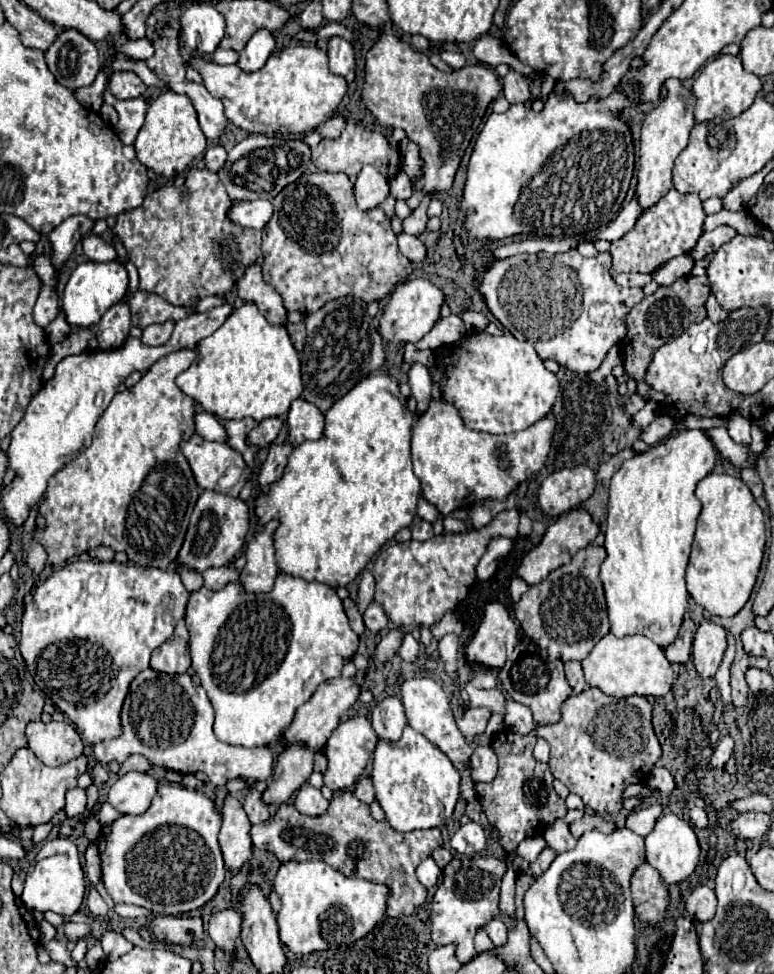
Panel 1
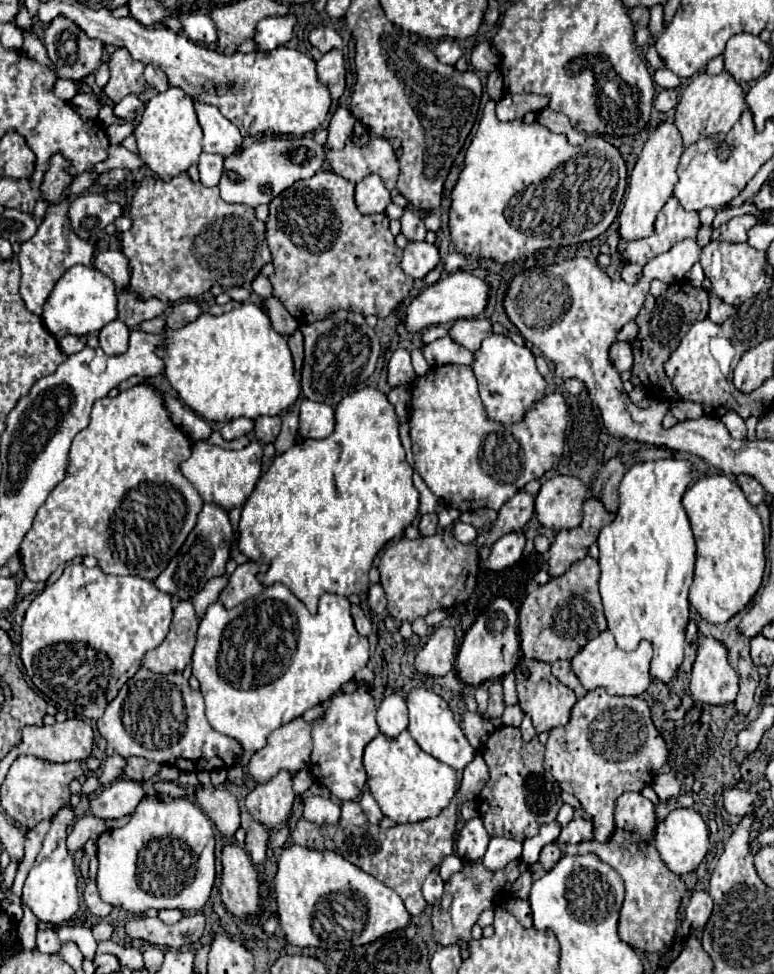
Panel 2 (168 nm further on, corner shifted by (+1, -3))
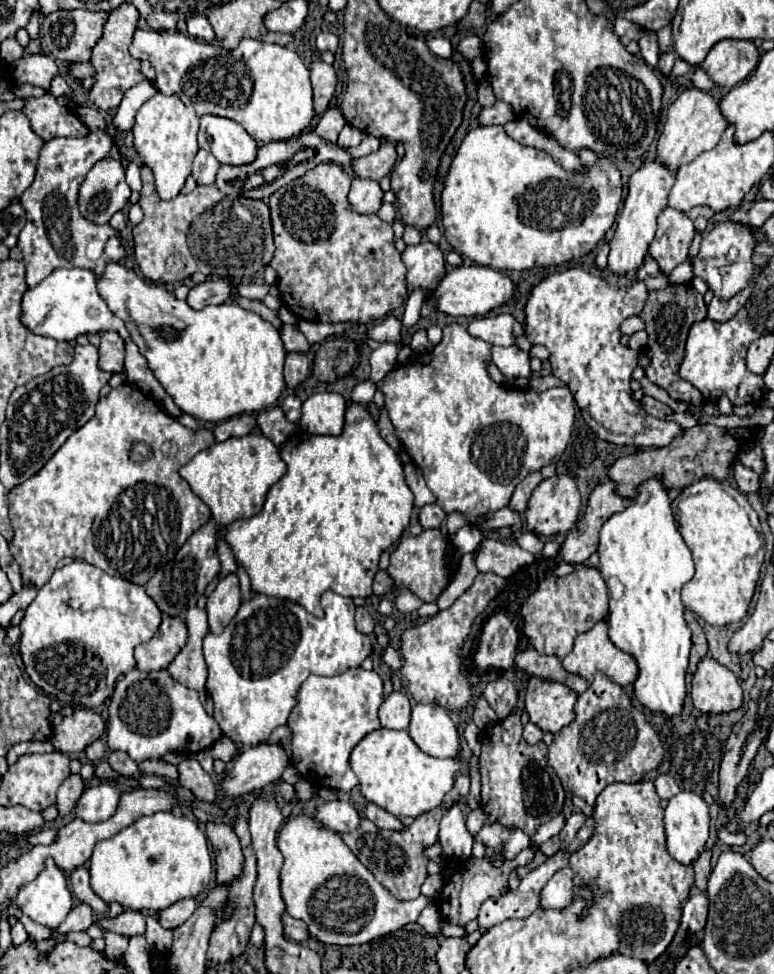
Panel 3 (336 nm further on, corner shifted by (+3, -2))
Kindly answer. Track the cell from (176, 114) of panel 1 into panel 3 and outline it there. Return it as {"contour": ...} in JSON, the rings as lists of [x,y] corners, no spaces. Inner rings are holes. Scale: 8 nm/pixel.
{"contour":[[[156,93],[150,97],[138,111],[136,123],[132,127],[134,133],[134,147],[144,165],[148,165],[156,179],[156,191],[162,199],[172,199],[184,187],[186,177],[190,175],[190,167],[194,155],[198,153],[196,133],[198,133],[200,117],[192,107],[186,107],[178,95],[164,95]]]}

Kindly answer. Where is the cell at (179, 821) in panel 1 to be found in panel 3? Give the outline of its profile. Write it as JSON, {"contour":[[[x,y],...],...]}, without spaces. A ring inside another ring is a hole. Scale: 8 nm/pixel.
{"contour":[[[168,811],[140,817],[134,825],[122,829],[118,835],[100,841],[90,859],[90,887],[94,887],[94,893],[108,905],[120,903],[124,909],[132,911],[162,911],[180,899],[196,897],[208,887],[210,873],[212,861],[208,841],[198,823],[188,817],[174,817]]]}

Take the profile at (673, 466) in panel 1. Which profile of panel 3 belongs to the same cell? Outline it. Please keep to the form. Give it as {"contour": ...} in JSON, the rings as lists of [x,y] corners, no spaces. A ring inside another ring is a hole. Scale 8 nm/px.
{"contour":[[[658,477],[644,481],[638,487],[638,497],[634,505],[626,507],[620,513],[614,513],[600,531],[600,573],[608,585],[610,611],[606,617],[610,641],[624,653],[632,655],[638,663],[638,677],[634,681],[636,699],[650,711],[662,713],[664,717],[678,717],[686,701],[686,667],[690,657],[690,629],[684,621],[684,605],[680,591],[684,583],[694,577],[692,553],[678,533],[668,491],[664,489]]]}

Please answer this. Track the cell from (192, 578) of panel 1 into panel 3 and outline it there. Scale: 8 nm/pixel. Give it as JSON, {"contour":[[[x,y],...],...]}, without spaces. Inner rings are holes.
{"contour":[[[164,615],[156,635],[134,649],[136,667],[140,671],[166,669],[172,663],[172,659],[180,653],[180,649],[186,645],[186,639],[188,639],[188,629],[184,621],[178,617]]]}

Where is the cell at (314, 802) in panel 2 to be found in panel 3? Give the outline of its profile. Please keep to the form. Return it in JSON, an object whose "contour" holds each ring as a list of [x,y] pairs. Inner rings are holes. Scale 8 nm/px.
{"contour":[[[328,801],[318,807],[318,821],[322,821],[328,829],[338,833],[354,831],[360,825],[360,815],[356,807],[348,801]]]}

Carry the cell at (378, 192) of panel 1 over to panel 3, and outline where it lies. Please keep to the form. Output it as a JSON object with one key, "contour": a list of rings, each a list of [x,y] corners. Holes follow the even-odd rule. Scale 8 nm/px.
{"contour":[[[354,177],[350,193],[348,193],[348,203],[350,203],[352,211],[356,211],[356,213],[376,213],[382,205],[382,195],[384,193],[382,193],[378,181]]]}

